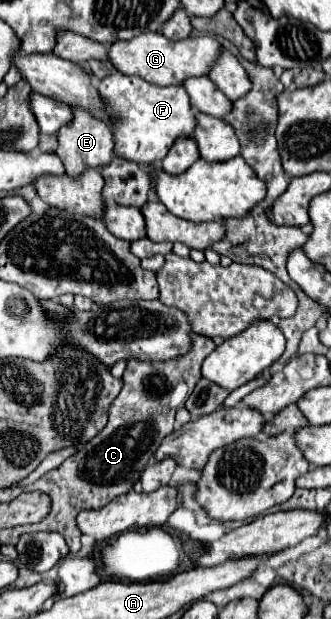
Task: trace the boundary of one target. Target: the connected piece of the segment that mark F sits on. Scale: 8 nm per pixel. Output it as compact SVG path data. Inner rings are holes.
M111 73L99 81L99 95L105 103L109 123L115 137L113 153L135 163L159 163L173 141L181 135L193 135L195 113L191 111L189 95L179 85L159 87L135 75Z

